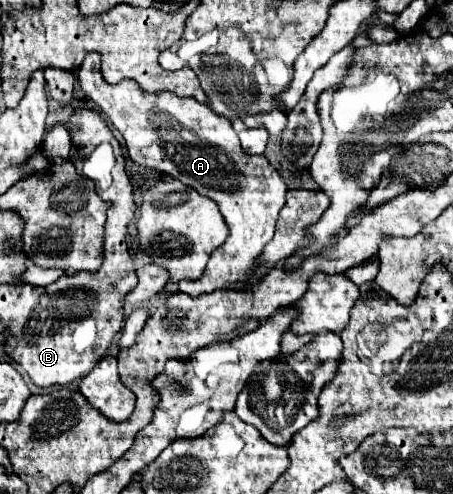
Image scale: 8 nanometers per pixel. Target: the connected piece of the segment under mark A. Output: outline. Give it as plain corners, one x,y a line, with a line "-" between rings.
95,52
85,56
77,76
85,96
101,108
125,138
127,152
135,164
171,178
177,178
179,174
179,180
185,186
195,188
199,194
217,202
229,226
227,240
211,254
203,276
195,282
179,282
179,290
195,298
215,288
245,284
258,267
257,258
263,248
273,238
279,210
285,204
287,184
281,174
263,154
251,156
243,152
231,122
195,98
177,98
171,92
145,94
139,92
139,86
133,80
107,86
99,72
99,54

